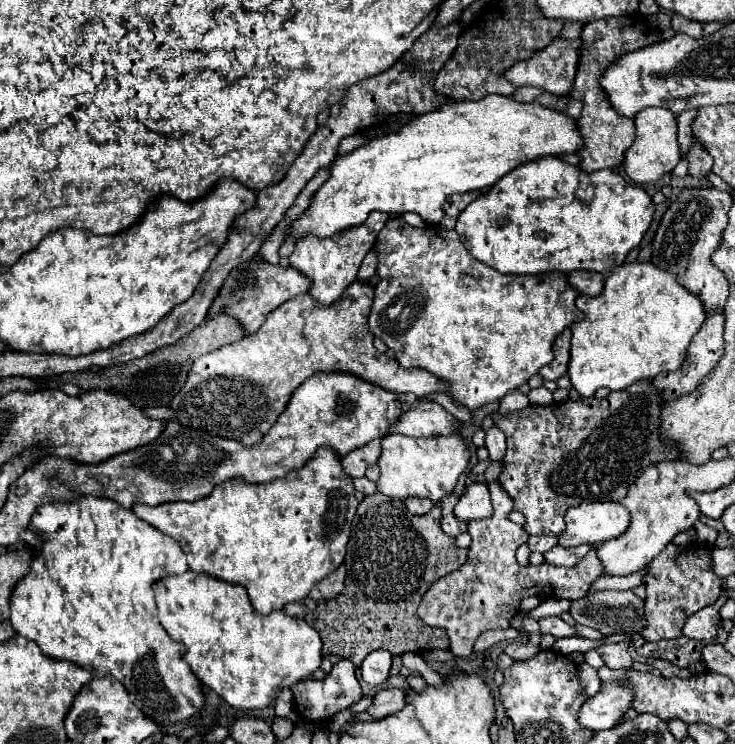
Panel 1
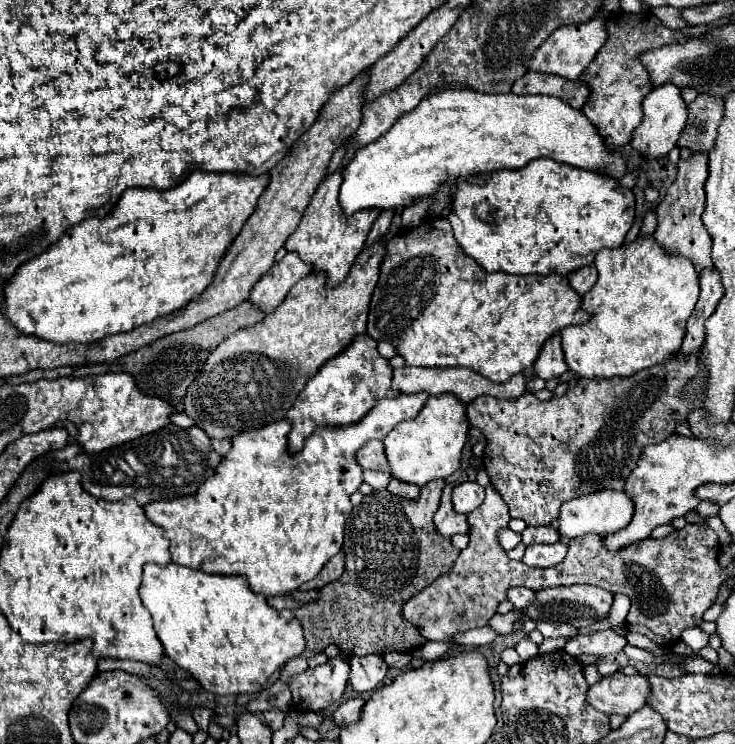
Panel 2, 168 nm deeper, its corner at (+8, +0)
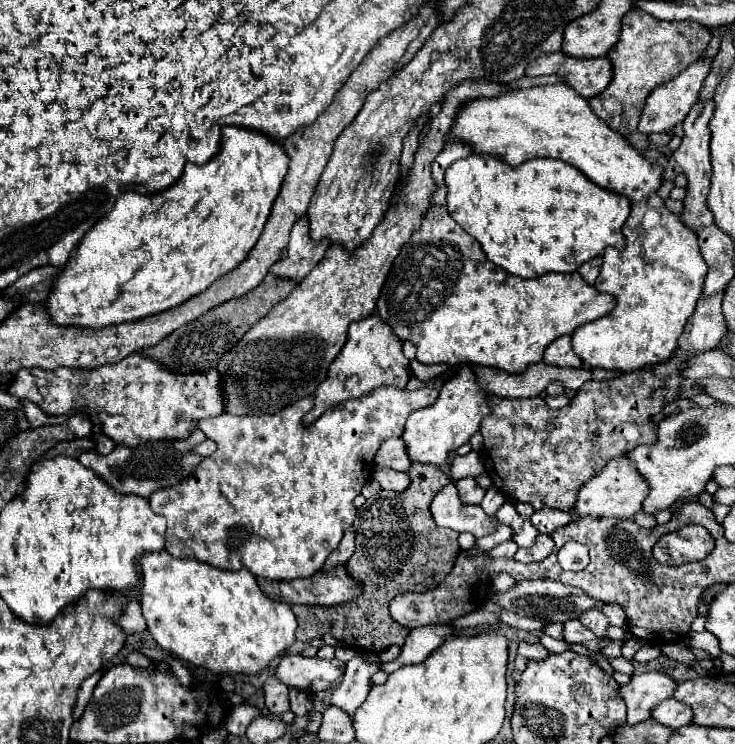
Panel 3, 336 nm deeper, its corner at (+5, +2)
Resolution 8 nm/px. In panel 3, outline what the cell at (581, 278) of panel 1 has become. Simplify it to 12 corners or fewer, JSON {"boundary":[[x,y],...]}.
{"boundary":[[602,258],[588,260],[578,268],[588,284],[594,284]]}

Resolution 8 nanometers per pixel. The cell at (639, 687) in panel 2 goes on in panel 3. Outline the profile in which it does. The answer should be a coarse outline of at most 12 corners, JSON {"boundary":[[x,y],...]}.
{"boundary":[[660,672],[632,676],[618,688],[628,724],[672,698],[674,680]]}

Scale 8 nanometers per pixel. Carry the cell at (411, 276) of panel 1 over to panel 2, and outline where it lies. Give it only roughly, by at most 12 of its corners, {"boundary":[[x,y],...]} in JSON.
{"boundary":[[447,218],[387,242],[367,334],[493,382],[589,322],[567,276],[487,272]]}

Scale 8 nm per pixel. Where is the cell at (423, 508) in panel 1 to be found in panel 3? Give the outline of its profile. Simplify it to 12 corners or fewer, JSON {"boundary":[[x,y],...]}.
{"boundary":[[374,468],[372,476],[384,490],[406,490],[408,474]]}

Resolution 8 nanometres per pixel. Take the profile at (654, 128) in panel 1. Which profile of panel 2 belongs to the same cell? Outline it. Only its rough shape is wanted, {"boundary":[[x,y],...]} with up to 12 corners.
{"boundary":[[665,82],[643,100],[631,146],[661,158],[687,122],[681,88]]}

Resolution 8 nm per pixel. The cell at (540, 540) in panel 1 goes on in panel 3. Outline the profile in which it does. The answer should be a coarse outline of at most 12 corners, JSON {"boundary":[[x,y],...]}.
{"boundary":[[538,510],[530,522],[550,536],[560,526],[568,526],[570,512]]}

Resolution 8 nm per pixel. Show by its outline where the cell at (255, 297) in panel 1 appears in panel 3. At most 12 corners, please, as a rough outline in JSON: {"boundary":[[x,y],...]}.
{"boundary":[[304,216],[290,232],[286,258],[270,268],[298,284],[328,246],[308,238]]}

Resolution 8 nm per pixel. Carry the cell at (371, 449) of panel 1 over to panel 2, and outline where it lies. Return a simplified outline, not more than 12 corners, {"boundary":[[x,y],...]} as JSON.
{"boundary":[[371,440],[359,456],[363,468],[389,472],[383,442]]}

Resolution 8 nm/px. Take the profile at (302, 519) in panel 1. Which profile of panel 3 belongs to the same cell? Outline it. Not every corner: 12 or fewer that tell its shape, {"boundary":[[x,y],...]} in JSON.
{"boundary":[[436,388],[200,420],[156,490],[166,552],[288,582],[352,526],[386,438]]}

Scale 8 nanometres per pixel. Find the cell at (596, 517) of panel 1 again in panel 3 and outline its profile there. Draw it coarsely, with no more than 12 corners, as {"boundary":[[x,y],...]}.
{"boundary":[[626,456],[580,488],[574,520],[634,518],[648,484]]}

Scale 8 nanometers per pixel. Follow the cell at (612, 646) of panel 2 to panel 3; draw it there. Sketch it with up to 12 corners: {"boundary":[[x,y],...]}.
{"boundary":[[598,608],[580,618],[600,640],[608,640],[608,618]]}

